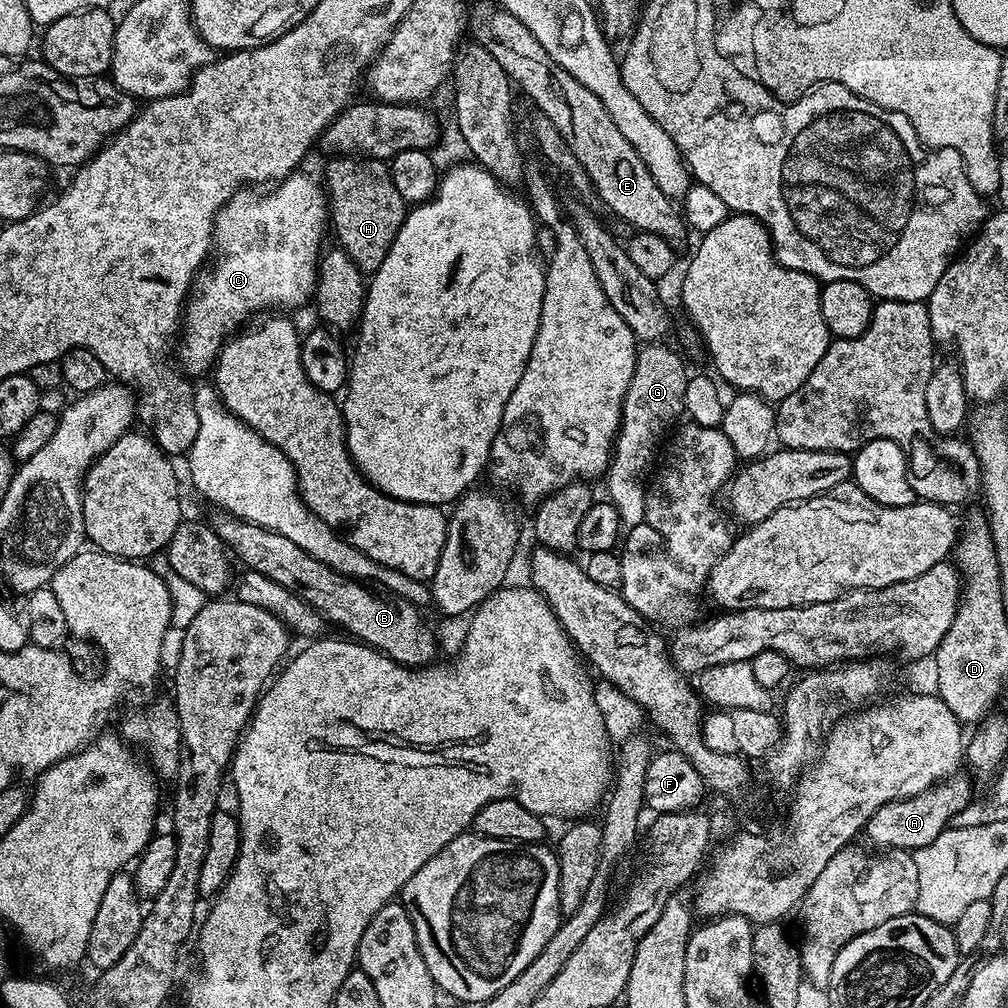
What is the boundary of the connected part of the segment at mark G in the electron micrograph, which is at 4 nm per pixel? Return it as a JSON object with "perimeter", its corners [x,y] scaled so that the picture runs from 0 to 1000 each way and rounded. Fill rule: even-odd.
{"perimeter":[[[647,339],[632,348],[629,371],[622,385],[621,395],[618,397],[618,415],[615,417],[615,426],[611,432],[608,455],[603,461],[599,474],[603,482],[604,492],[602,493],[613,506],[616,521],[622,525],[623,523],[636,523],[639,520],[642,485],[641,474],[639,476],[638,472],[650,461],[656,447],[655,440],[663,425],[674,412],[678,412],[680,387],[684,376],[685,373],[684,370],[681,371],[678,357],[667,346],[661,344],[660,340]]]}

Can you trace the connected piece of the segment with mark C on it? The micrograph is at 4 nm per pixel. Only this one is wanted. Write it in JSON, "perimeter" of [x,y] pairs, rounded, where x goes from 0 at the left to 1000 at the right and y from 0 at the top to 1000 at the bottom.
{"perimeter":[[[298,174],[285,175],[269,188],[259,189],[259,194],[254,188],[233,190],[218,206],[210,267],[208,262],[193,279],[183,304],[177,357],[184,370],[209,370],[223,337],[255,312],[294,306],[311,297],[317,255],[323,246],[321,229],[327,226],[327,207],[322,188]]]}

